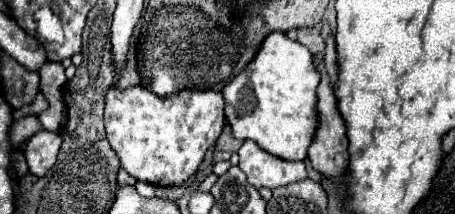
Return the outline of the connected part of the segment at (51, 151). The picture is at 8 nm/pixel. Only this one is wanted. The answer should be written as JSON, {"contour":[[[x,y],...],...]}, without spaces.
{"contour":[[[40,130],[38,134],[34,134],[28,140],[28,146],[24,150],[30,174],[34,176],[44,176],[58,158],[58,150],[60,150],[60,136],[56,132],[48,132],[48,130]]]}

